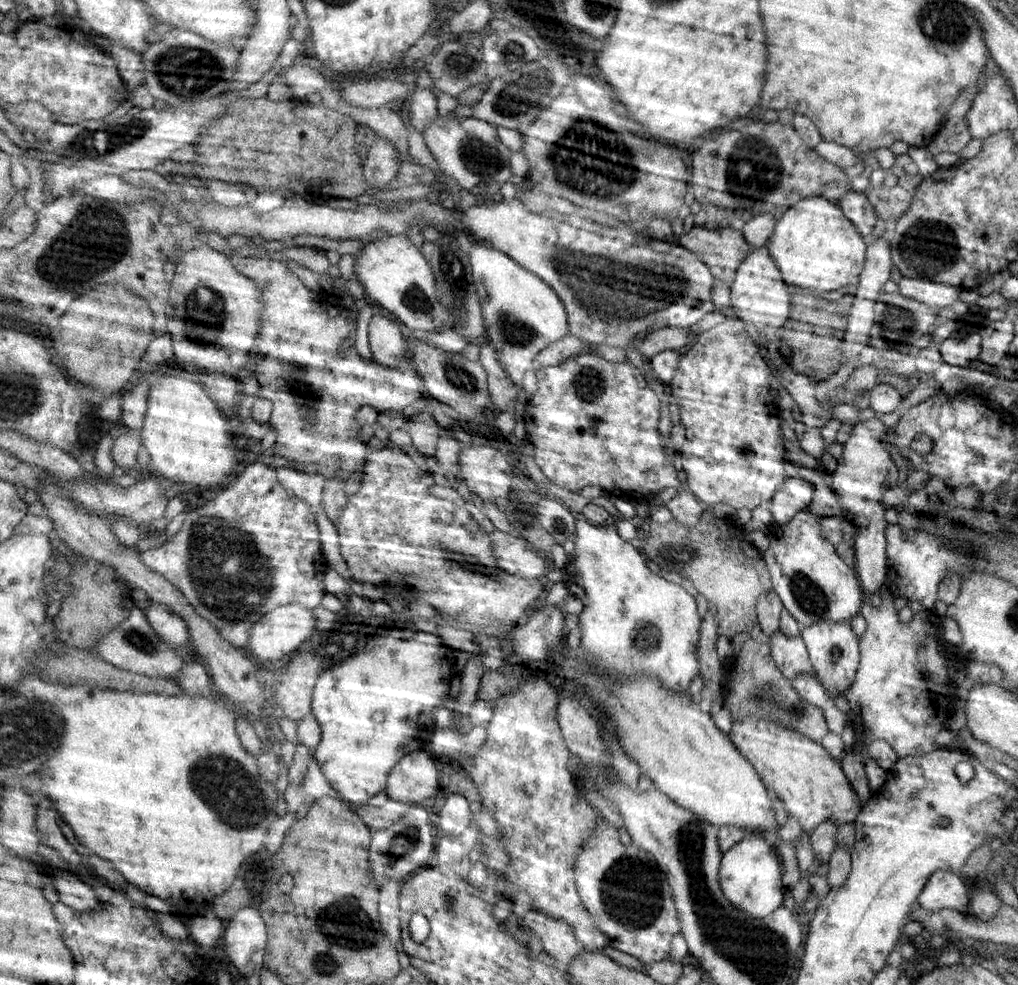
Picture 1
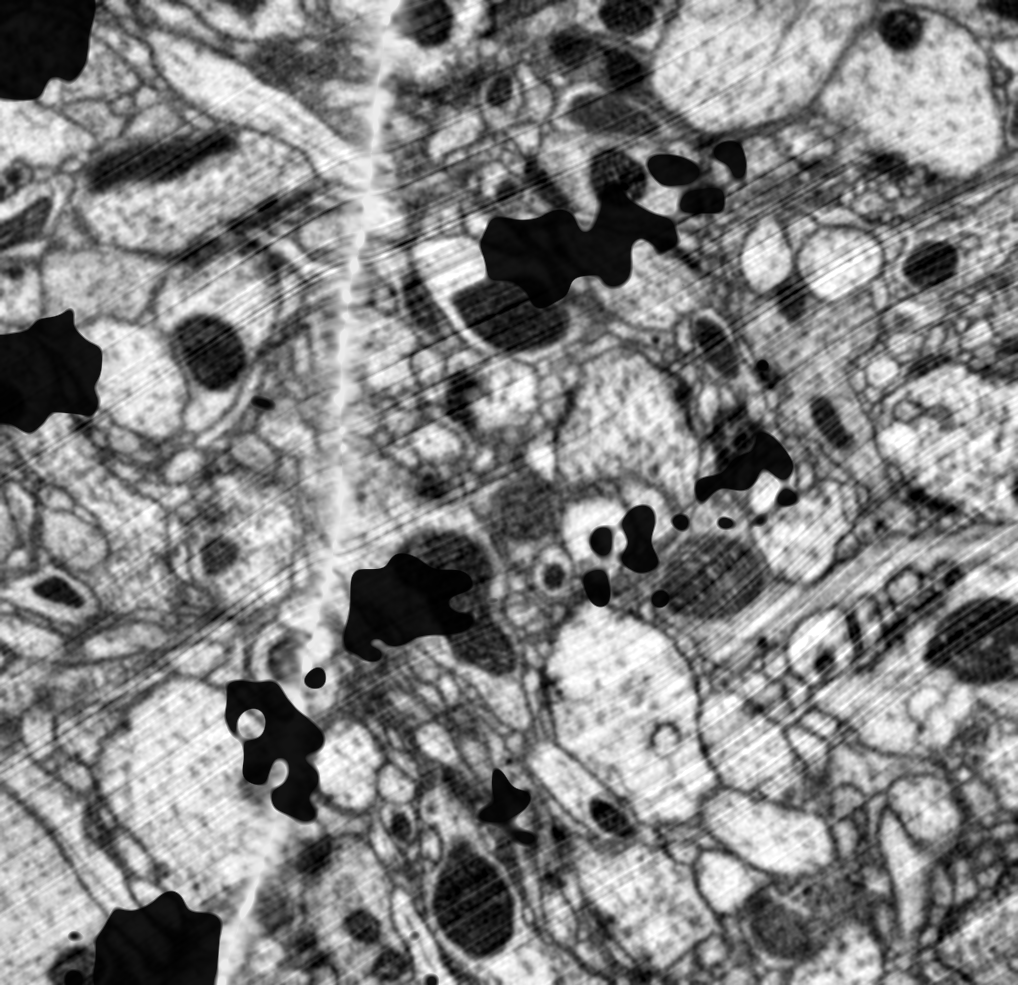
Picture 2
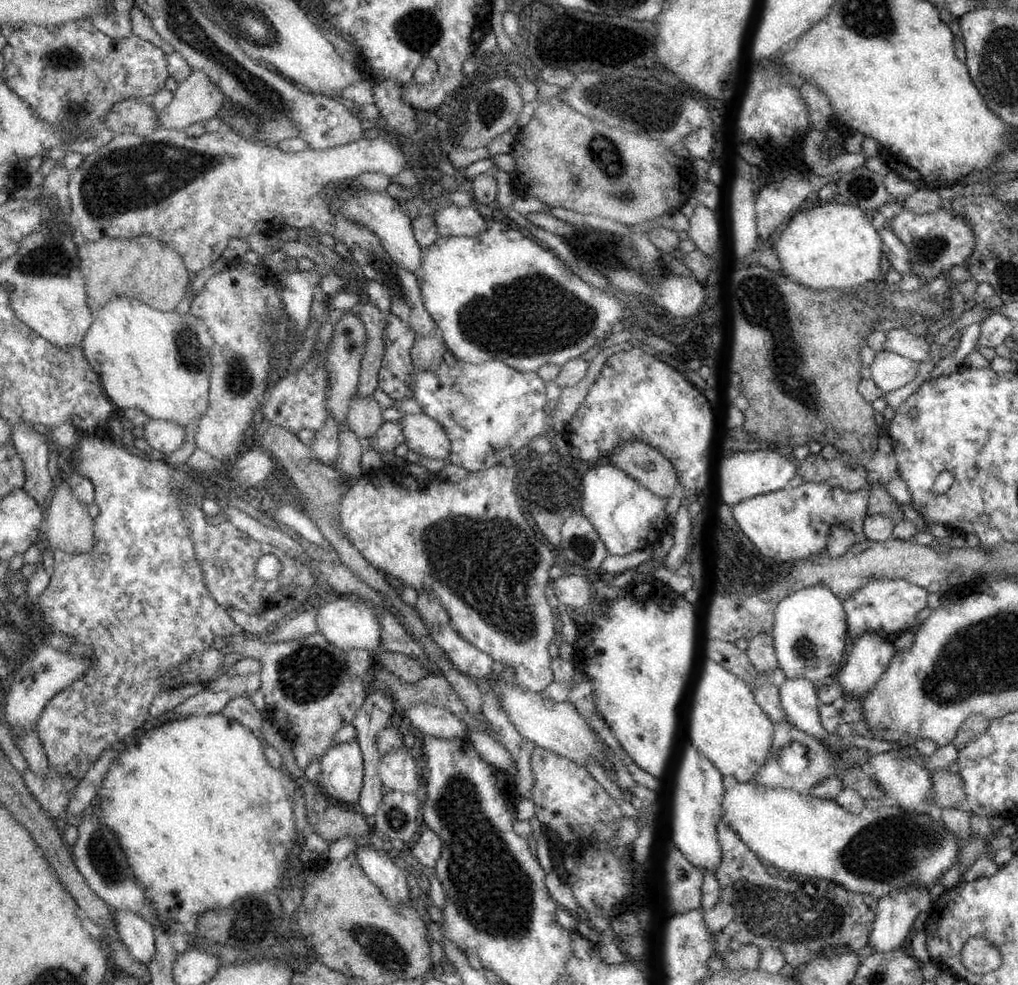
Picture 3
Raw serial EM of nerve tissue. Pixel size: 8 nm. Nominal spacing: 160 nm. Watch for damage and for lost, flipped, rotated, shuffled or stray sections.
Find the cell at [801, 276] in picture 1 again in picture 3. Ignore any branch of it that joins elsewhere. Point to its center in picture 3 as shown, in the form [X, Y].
[834, 248]

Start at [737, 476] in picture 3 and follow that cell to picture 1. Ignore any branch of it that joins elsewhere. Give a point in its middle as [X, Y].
[796, 493]

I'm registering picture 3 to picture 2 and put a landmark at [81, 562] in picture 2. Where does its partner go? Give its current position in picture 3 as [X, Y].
[87, 570]

